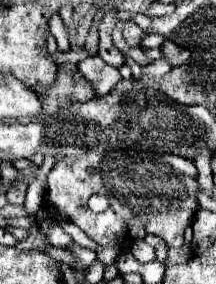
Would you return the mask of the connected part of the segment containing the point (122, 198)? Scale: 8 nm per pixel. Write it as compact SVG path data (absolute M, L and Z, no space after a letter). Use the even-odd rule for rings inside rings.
M90 151L82 157L64 157L52 167L48 173L46 203L54 211L66 213L66 217L100 247L120 247L120 235L128 233L128 221L132 217L140 219L146 233L162 237L168 247L182 247L184 231L196 213L192 207L198 207L196 177L198 171L192 161L170 153L110 151L102 157ZM92 195L106 195L110 199L108 209L102 213L90 211L88 199Z

